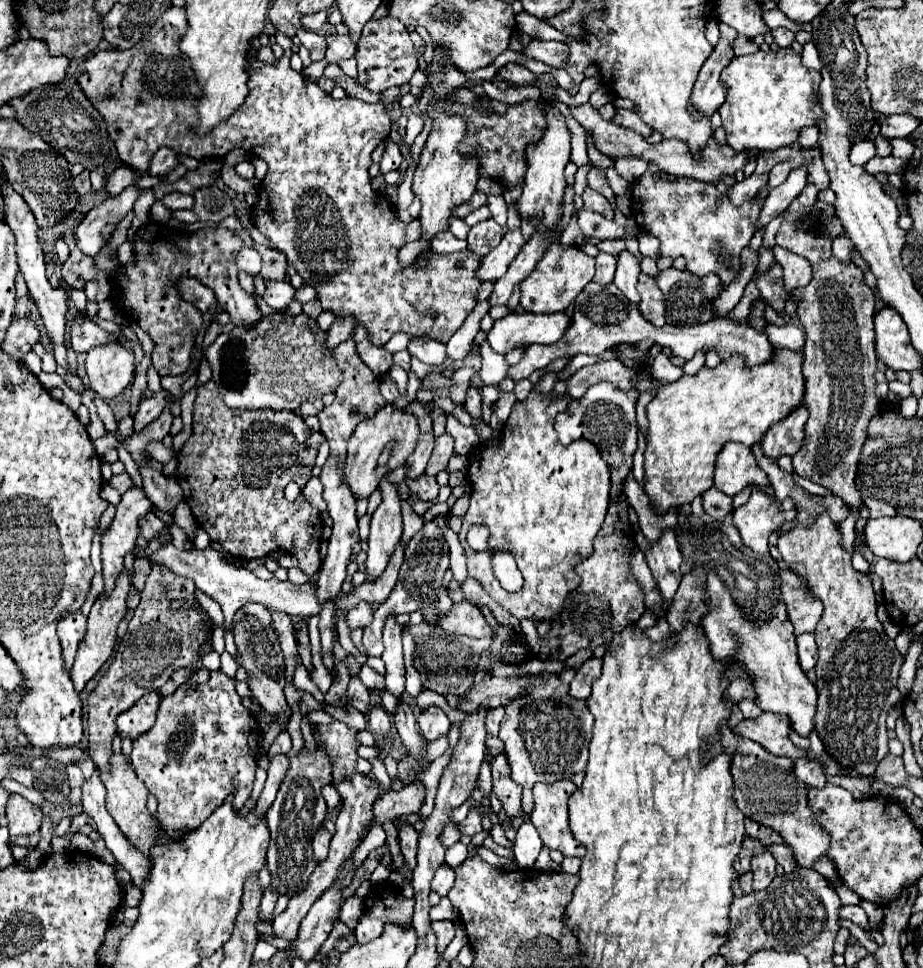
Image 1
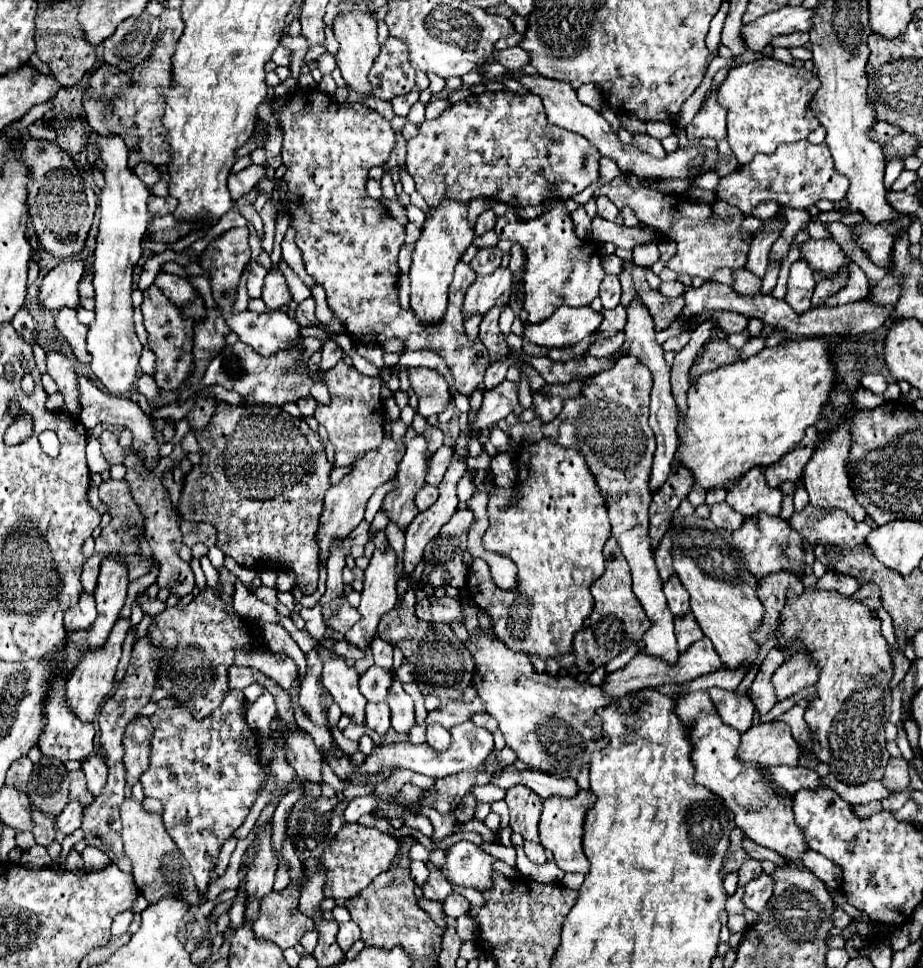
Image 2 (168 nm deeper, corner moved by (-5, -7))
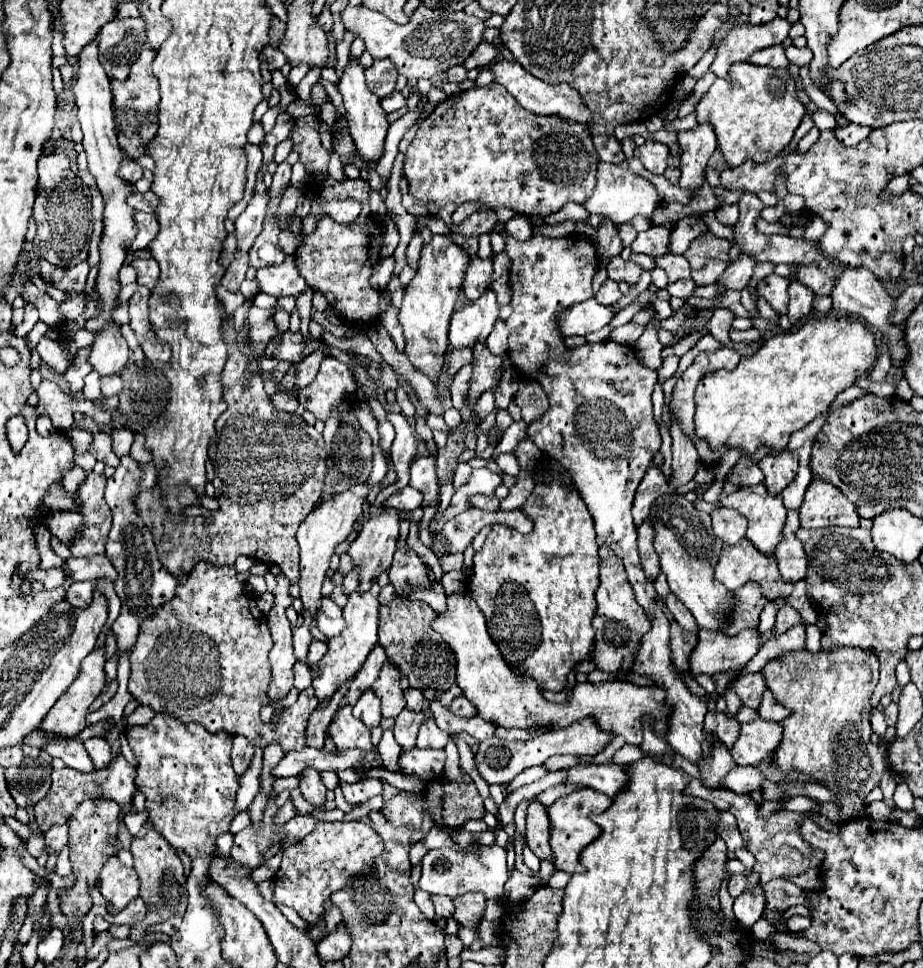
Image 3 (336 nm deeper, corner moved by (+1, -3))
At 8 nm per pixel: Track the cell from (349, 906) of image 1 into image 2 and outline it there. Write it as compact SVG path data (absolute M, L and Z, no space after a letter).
M349 921L349 923L341 923L339 925L339 933L337 933L337 943L343 951L347 951L357 939L361 939L361 931L359 931L359 925Z

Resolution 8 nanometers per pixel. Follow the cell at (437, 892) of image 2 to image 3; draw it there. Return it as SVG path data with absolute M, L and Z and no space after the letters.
M431 897L433 903L435 903L435 911L437 911L437 917L441 919L449 919L453 917L453 901L445 899L445 897Z

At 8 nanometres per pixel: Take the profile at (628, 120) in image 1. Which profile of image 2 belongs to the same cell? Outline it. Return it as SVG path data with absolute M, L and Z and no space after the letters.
M633 135L633 143L635 143L641 151L647 151L649 155L655 155L655 157L667 155L667 153L663 151L661 143L659 143L655 137L651 137L651 135Z

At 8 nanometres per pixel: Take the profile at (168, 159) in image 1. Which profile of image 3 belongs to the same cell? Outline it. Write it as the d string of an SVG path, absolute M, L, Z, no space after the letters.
M125 159L117 171L117 175L129 183L135 183L141 179L143 175L143 167L137 163L137 161L131 161L131 159Z

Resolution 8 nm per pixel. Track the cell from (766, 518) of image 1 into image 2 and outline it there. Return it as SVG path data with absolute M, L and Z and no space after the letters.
M759 513L757 517L747 517L743 525L733 533L733 545L739 549L741 557L745 559L747 569L757 577L771 575L775 571L795 571L801 573L805 567L805 551L803 551L803 537L797 529L789 525L789 521L781 517L773 517L767 513Z

